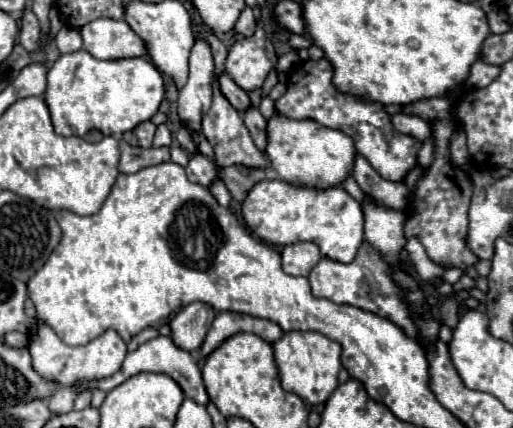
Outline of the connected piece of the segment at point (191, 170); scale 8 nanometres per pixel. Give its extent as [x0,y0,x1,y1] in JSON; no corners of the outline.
[185,154,217,186]

